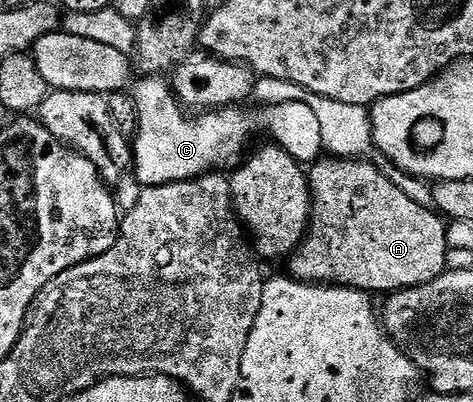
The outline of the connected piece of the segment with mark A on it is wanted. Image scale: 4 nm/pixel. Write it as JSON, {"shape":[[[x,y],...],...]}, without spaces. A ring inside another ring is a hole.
{"shape":[[[323,157],[318,161],[310,164],[309,178],[311,187],[311,198],[314,199],[311,211],[311,222],[309,234],[303,240],[299,247],[286,260],[290,278],[298,279],[301,283],[313,283],[316,285],[338,285],[340,287],[356,287],[359,291],[376,293],[394,293],[404,291],[410,287],[420,287],[429,281],[433,281],[438,275],[448,270],[447,255],[449,248],[447,246],[447,229],[448,224],[445,222],[442,214],[436,213],[432,208],[425,205],[417,205],[413,197],[405,197],[405,193],[378,166],[374,167],[374,162],[364,161],[361,159],[340,159],[338,157]]]}

